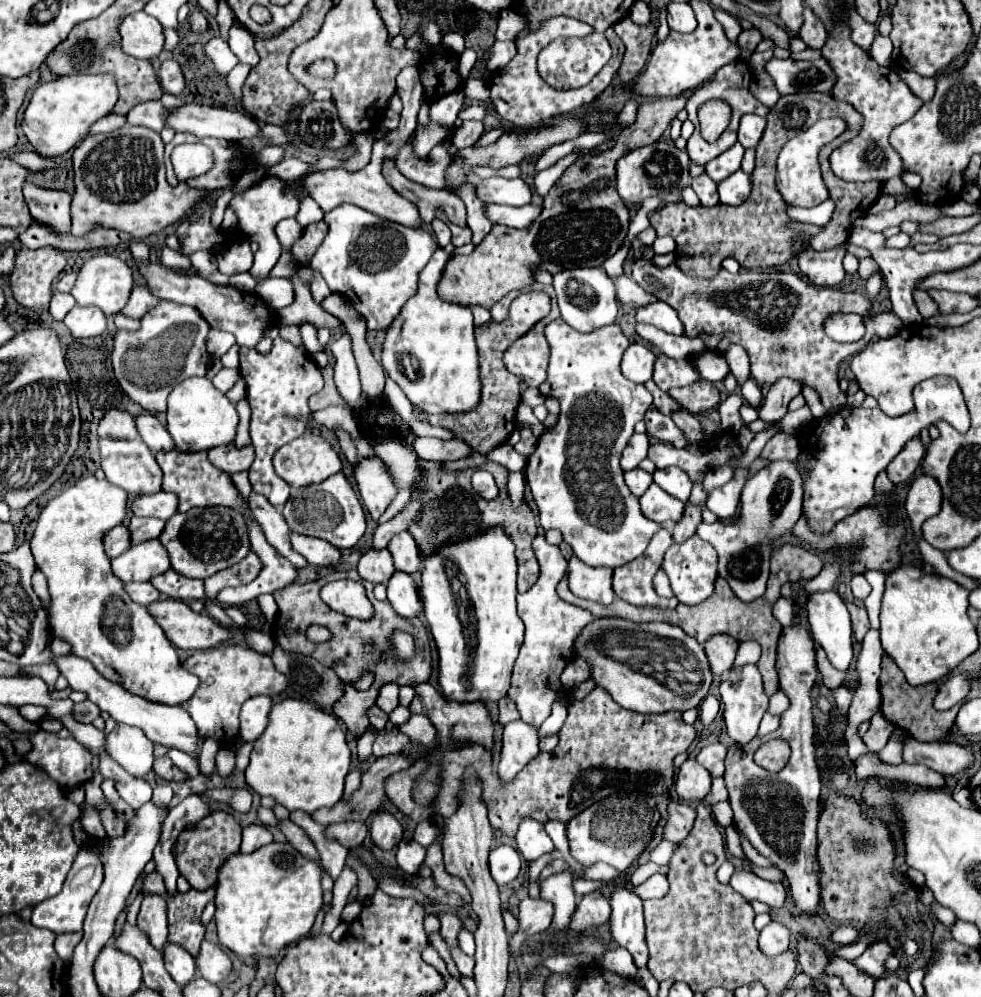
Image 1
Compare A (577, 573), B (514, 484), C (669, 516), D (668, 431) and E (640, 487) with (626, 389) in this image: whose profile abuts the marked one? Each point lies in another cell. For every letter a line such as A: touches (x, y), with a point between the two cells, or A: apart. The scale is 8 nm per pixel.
A: touches (591, 565)
B: touches (524, 477)
C: touches (645, 515)
D: touches (647, 410)
E: touches (627, 486)

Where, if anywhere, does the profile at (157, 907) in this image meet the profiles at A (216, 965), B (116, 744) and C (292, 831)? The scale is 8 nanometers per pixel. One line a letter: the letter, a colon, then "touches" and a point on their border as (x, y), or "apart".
A: apart
B: apart
C: apart

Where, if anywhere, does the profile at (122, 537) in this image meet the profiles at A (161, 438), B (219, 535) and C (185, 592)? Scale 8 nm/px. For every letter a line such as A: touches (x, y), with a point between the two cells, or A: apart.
A: apart
B: apart
C: apart

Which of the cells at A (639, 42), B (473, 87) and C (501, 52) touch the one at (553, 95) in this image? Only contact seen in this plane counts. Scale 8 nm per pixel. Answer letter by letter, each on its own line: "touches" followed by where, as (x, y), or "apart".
A: touches (617, 36)
B: touches (489, 94)
C: touches (508, 61)

